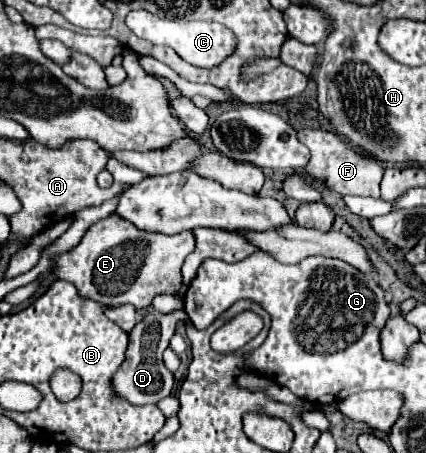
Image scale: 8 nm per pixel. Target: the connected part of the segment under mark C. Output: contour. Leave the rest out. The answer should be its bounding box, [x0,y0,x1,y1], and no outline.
[164,20,234,68]

